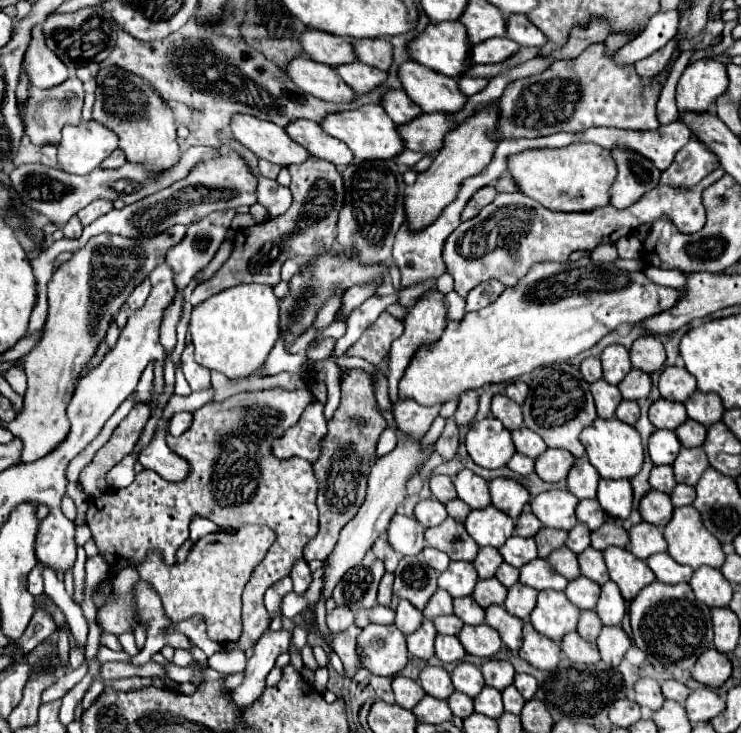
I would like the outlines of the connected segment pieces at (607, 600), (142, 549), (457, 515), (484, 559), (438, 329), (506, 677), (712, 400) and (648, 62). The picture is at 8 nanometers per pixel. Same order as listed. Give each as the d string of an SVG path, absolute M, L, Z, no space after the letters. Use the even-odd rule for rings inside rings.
M606 581L602 585L602 595L596 605L596 613L600 615L604 625L620 625L626 615L626 601L620 597L620 589L614 581Z
M268 389L268 391L244 391L238 395L232 395L220 403L206 403L198 411L194 411L194 421L186 433L180 437L170 435L170 449L184 457L190 463L190 475L182 483L168 483L162 479L158 473L142 469L136 479L124 487L124 489L108 489L100 497L88 501L88 511L86 511L86 525L92 531L92 537L96 541L96 547L100 551L100 557L108 563L112 575L124 569L124 563L128 567L140 565L150 551L158 551L164 559L166 565L176 563L174 555L176 549L188 539L188 525L192 517L204 515L212 519L220 529L238 529L244 523L256 523L256 525L268 525L276 533L276 541L268 549L266 557L260 561L260 565L252 571L252 577L248 585L244 587L242 601L242 635L238 641L230 643L232 647L252 647L254 641L260 637L260 629L270 627L270 617L268 611L264 609L264 591L288 577L290 567L296 559L302 557L302 549L308 541L312 541L318 533L318 509L316 509L316 491L318 483L312 473L312 463L304 461L300 457L292 459L278 459L272 453L272 441L276 437L282 437L288 427L292 427L306 405L312 401L312 393L304 391L286 391L286 389Z
M460 499L448 501L448 503L446 503L446 509L448 509L450 517L454 517L454 519L460 521L460 523L464 523L466 517L468 517L468 513L470 513L470 507L468 507L464 501L460 501Z
M484 547L478 551L478 557L474 559L474 567L480 575L480 579L488 579L488 577L494 577L496 569L504 563L504 559L500 557L500 551L498 549L492 549L492 547Z
M432 287L428 293L424 293L424 295L414 303L414 307L412 307L410 313L404 317L402 323L404 323L404 333L392 343L392 349L390 349L388 385L390 385L390 399L392 399L392 401L398 399L398 381L400 381L400 377L404 375L404 371L406 371L406 367L408 367L412 355L416 353L416 349L418 349L420 345L424 345L424 343L428 343L428 345L434 343L434 341L442 335L442 331L444 331L444 327L446 327L446 323L448 323L448 309L446 309L444 293L440 293L436 287Z
M490 659L482 665L482 675L484 675L484 681L486 685L498 689L498 691L504 691L508 685L514 683L514 667L510 661L498 661L498 659Z
M696 391L686 403L684 403L686 411L688 411L688 417L702 423L702 425L712 425L716 421L722 419L724 415L724 405L720 401L720 395L716 393L702 393L702 391Z
M668 41L668 45L664 45L664 49L658 49L658 51L652 53L650 57L638 61L638 63L636 63L636 71L638 71L640 75L644 75L644 77L652 77L652 75L660 73L660 71L666 67L666 63L668 63L674 47L676 47L676 43L674 43L674 41Z

